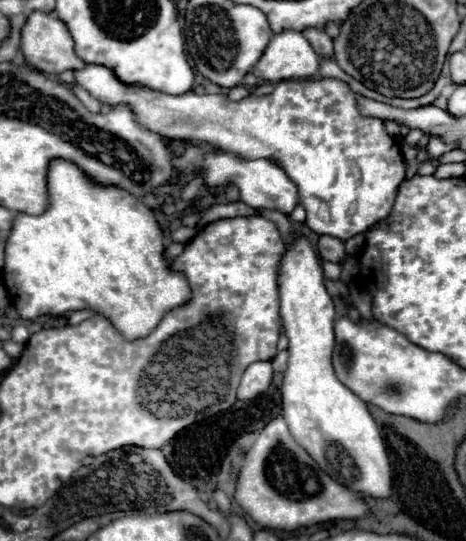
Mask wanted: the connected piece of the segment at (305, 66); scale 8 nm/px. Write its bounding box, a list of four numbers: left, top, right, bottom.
[252,30,320,82]

